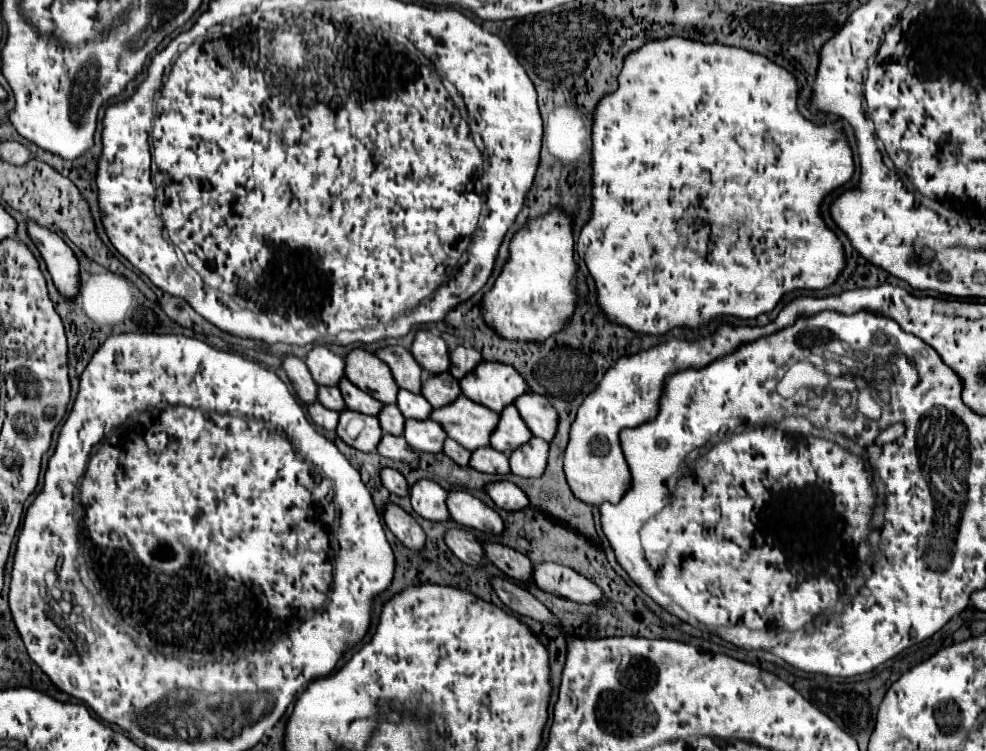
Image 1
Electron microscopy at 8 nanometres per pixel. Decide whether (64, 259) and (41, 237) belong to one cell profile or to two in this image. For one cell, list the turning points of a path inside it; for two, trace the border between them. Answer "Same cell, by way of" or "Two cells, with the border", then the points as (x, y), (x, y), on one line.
Same cell, by way of (64, 255)

